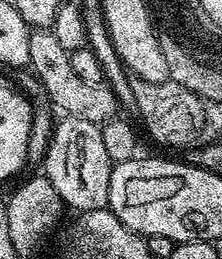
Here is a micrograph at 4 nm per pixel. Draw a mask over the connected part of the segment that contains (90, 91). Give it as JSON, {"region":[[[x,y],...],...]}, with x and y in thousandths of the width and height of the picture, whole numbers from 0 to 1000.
{"region":[[[225,116],[135,124],[126,212],[135,263],[194,328],[230,405],[252,425],[275,421],[279,440],[392,459],[432,483],[459,483],[532,440],[536,402],[514,351],[464,320],[378,317],[320,263],[315,205],[270,178],[266,151]]]}

